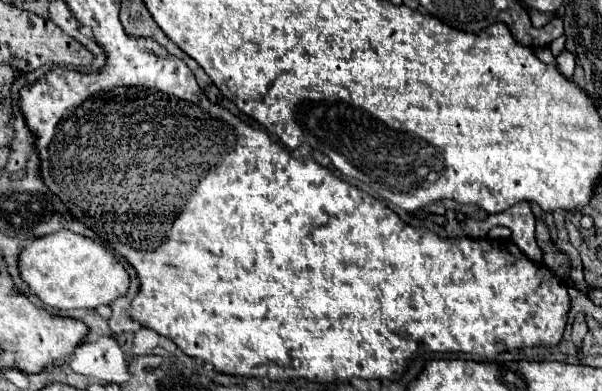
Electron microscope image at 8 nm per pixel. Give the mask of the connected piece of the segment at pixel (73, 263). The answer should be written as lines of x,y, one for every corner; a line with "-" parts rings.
70,230
28,242
26,250
18,256
18,268
30,292
34,292
46,306
58,310
92,310
100,304
110,304
114,298
126,294
130,282
128,272
112,252

